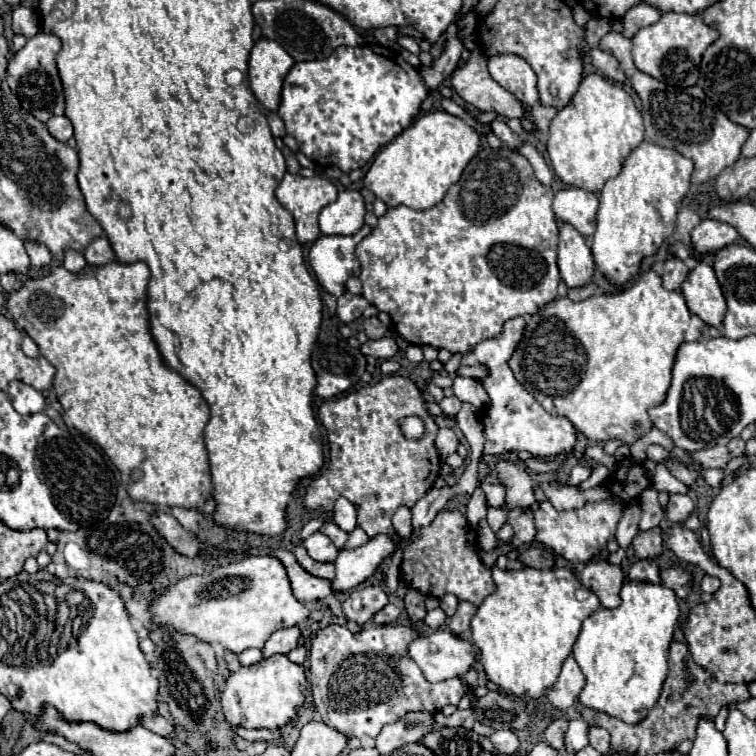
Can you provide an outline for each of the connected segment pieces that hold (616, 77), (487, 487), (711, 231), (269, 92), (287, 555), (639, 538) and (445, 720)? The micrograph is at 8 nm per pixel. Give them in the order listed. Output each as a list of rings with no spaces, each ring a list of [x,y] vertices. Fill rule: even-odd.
[[[592,49],[590,55],[592,55],[592,65],[596,69],[600,69],[604,77],[608,77],[612,81],[618,81],[618,83],[626,83],[628,77],[626,77],[626,73],[622,73],[622,67],[618,65],[616,57],[612,57],[612,55],[608,55],[600,49]]]
[[[481,483],[480,487],[486,495],[489,505],[492,507],[503,507],[506,495],[506,488],[504,485]]]
[[[702,219],[692,231],[692,245],[700,253],[712,253],[736,243],[738,231],[732,225],[714,219]]]
[[[260,37],[254,43],[248,59],[248,83],[268,111],[278,109],[282,83],[292,65],[294,59],[276,41]]]
[[[252,549],[250,551],[252,555],[274,555],[278,557],[286,571],[288,571],[288,577],[290,577],[290,585],[292,585],[292,593],[298,601],[302,603],[310,603],[310,601],[322,601],[326,599],[328,595],[332,595],[332,583],[328,579],[320,579],[320,577],[314,577],[310,573],[306,573],[296,557],[290,553],[290,551],[282,551],[282,549],[276,549],[276,551],[268,551],[268,549]]]
[[[650,529],[650,531],[642,531],[634,537],[632,541],[634,549],[636,549],[636,555],[640,559],[646,559],[646,557],[656,557],[660,555],[662,547],[664,547],[664,539],[662,539],[662,533],[660,529]],[[662,543],[662,545],[660,545]]]
[[[471,706],[465,710],[457,710],[449,717],[443,716],[443,714],[438,711],[434,715],[434,721],[439,726],[447,726],[447,727],[461,727],[465,719],[471,715],[473,715],[474,708]]]

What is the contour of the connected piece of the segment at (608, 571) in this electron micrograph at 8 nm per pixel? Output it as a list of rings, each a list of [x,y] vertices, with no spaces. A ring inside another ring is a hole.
[[[596,555],[580,573],[580,581],[584,587],[592,589],[602,607],[614,609],[620,605],[620,587],[624,585],[624,569],[622,565],[614,565],[608,561],[606,555]]]

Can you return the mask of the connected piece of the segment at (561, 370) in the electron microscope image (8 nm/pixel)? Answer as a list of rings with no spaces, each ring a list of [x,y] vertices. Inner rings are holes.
[[[646,271],[632,287],[628,289],[622,289],[618,293],[600,293],[600,295],[592,295],[584,301],[570,301],[568,297],[558,297],[554,299],[552,303],[544,305],[538,313],[530,315],[528,317],[528,323],[526,323],[526,329],[524,329],[524,335],[522,335],[522,341],[518,343],[518,349],[512,353],[510,357],[510,369],[514,373],[514,377],[518,379],[518,383],[524,385],[524,389],[550,413],[554,415],[564,415],[568,417],[574,427],[578,431],[582,431],[588,439],[592,441],[610,441],[610,439],[622,439],[626,445],[632,445],[638,441],[638,437],[642,437],[644,433],[648,433],[652,429],[652,421],[648,417],[648,407],[654,407],[658,403],[664,401],[666,397],[666,391],[670,387],[670,369],[672,369],[672,363],[674,363],[674,357],[676,357],[676,349],[682,341],[696,341],[700,337],[700,331],[702,331],[702,325],[704,321],[692,313],[682,297],[680,291],[668,291],[662,287],[662,281],[660,281],[660,275],[656,271]]]

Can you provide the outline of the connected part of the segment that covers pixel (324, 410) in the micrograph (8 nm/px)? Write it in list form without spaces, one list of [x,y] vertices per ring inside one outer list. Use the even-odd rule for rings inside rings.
[[[390,375],[382,379],[376,385],[362,387],[360,391],[346,393],[336,399],[328,399],[318,409],[318,417],[328,433],[328,447],[330,447],[330,463],[326,469],[312,479],[312,483],[306,489],[304,505],[312,511],[330,511],[334,507],[334,501],[338,497],[346,497],[352,501],[358,509],[358,525],[374,537],[376,533],[394,533],[392,527],[392,515],[398,507],[414,507],[414,503],[434,485],[438,471],[440,471],[440,455],[434,447],[434,437],[438,431],[438,425],[426,411],[426,401],[420,395],[418,387],[400,375]],[[404,417],[420,417],[426,425],[426,433],[420,439],[406,439],[400,427],[400,421]]]

